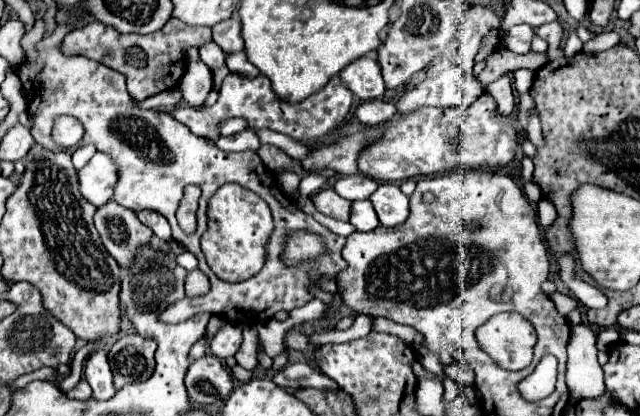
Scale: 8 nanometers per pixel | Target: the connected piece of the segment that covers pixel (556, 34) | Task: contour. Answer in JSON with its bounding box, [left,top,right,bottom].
[536,22,564,60]

